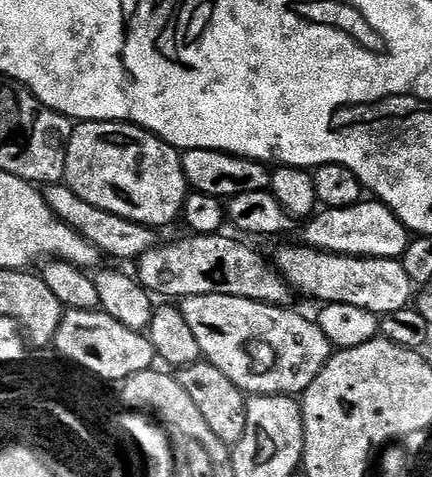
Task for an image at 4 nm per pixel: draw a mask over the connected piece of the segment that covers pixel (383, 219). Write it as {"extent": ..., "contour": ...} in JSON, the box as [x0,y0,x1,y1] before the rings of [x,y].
{"extent":[304,199,411,258],"contour":[[[365,199],[351,207],[320,210],[306,222],[304,242],[329,253],[357,257],[402,258],[411,240],[410,230],[383,203]]]}

